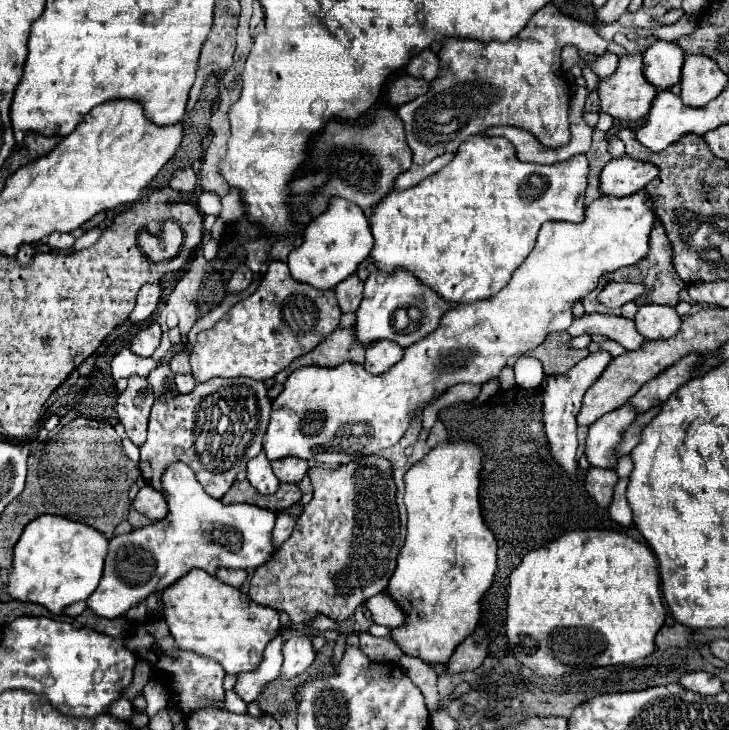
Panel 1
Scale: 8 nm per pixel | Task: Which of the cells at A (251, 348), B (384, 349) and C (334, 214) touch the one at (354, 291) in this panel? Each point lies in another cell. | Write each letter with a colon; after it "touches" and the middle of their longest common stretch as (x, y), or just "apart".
A: touches (337, 301)
B: apart
C: touches (343, 280)

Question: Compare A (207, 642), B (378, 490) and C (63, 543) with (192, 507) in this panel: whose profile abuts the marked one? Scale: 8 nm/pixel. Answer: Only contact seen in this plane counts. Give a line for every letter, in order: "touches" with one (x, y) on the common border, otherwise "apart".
A: touches (185, 574)
B: touches (266, 560)
C: touches (102, 572)

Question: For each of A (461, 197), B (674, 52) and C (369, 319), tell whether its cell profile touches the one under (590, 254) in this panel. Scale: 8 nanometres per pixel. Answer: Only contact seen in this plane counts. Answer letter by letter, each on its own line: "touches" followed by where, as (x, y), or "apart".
A: touches (524, 258)
B: apart
C: touches (432, 330)

